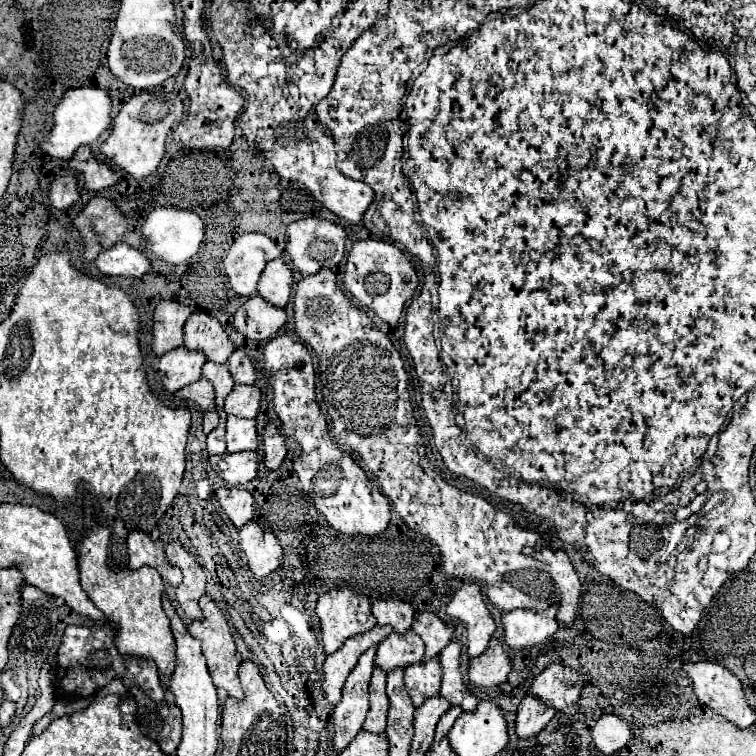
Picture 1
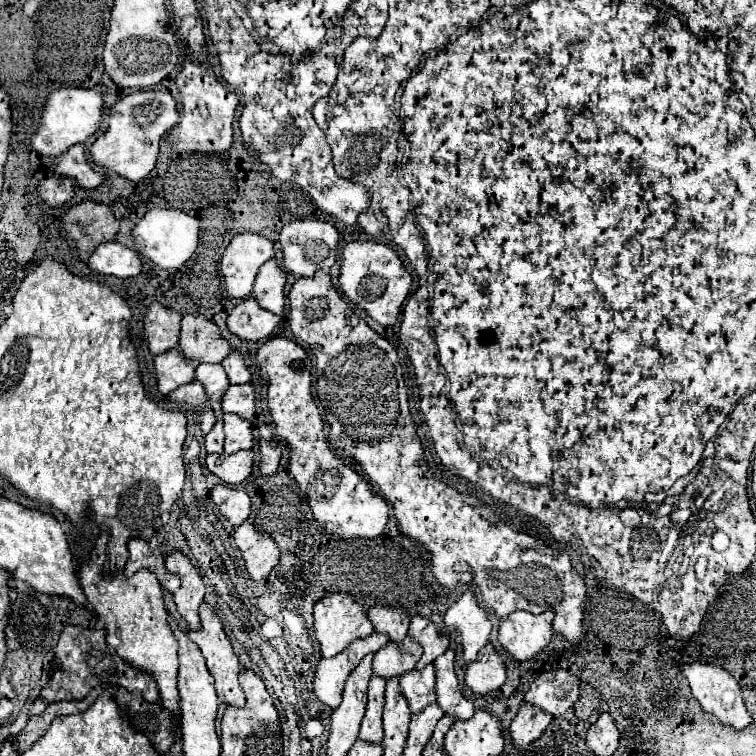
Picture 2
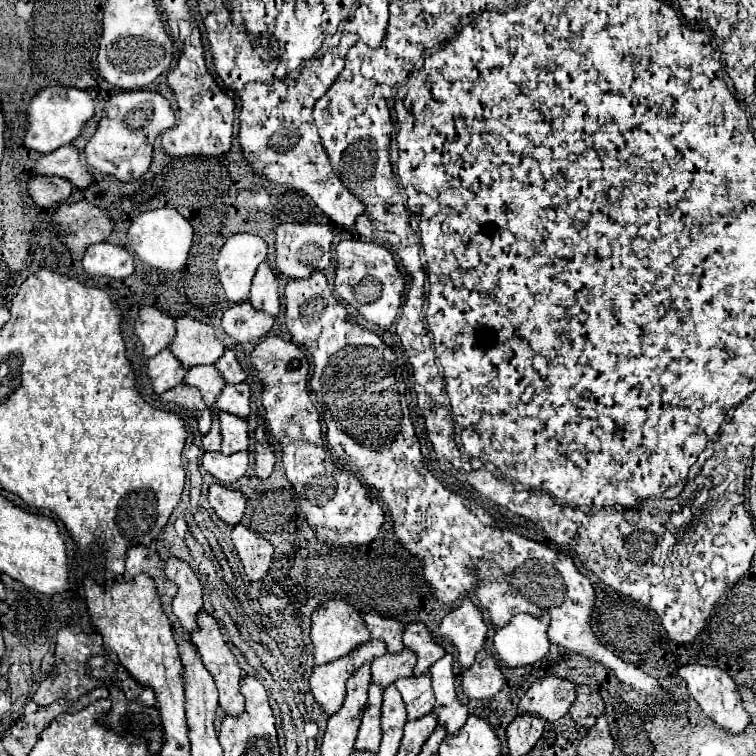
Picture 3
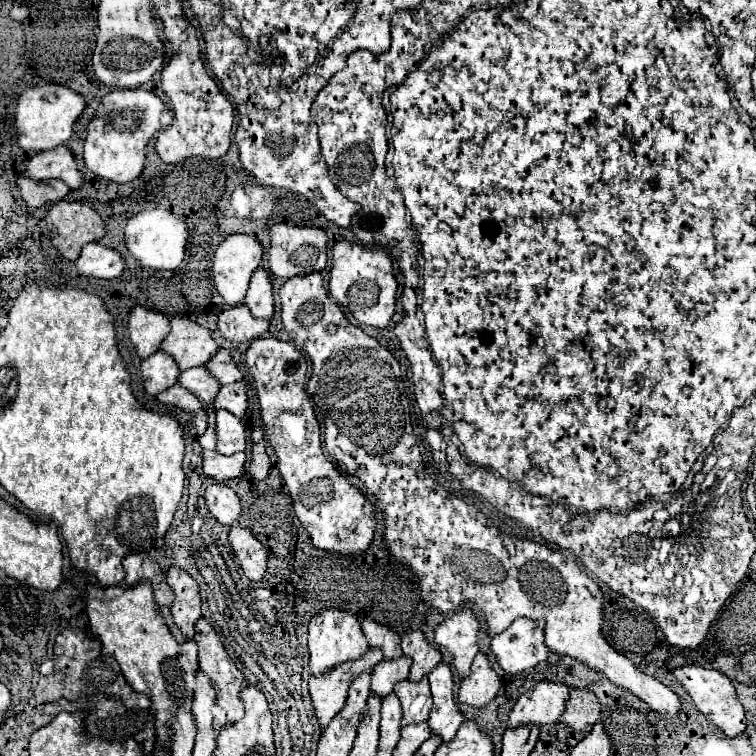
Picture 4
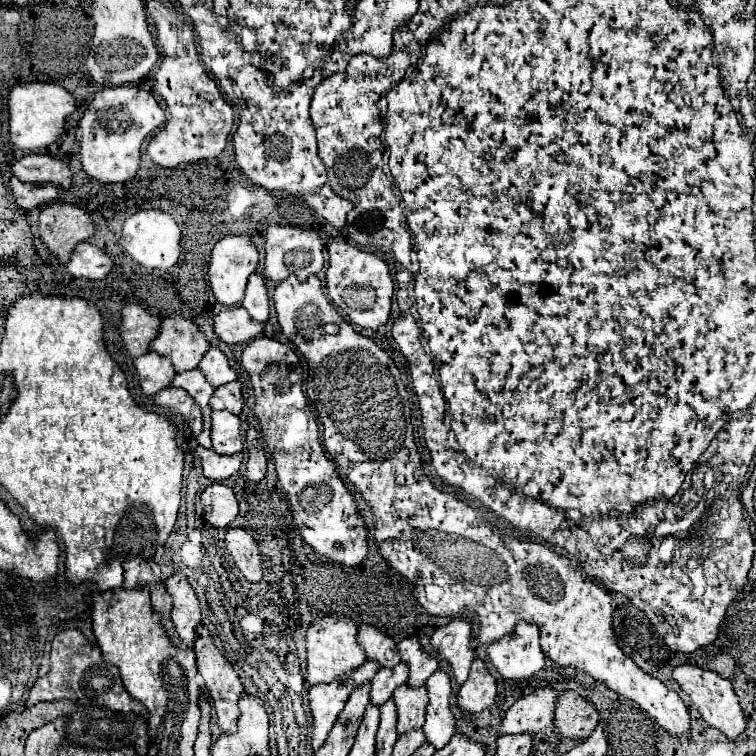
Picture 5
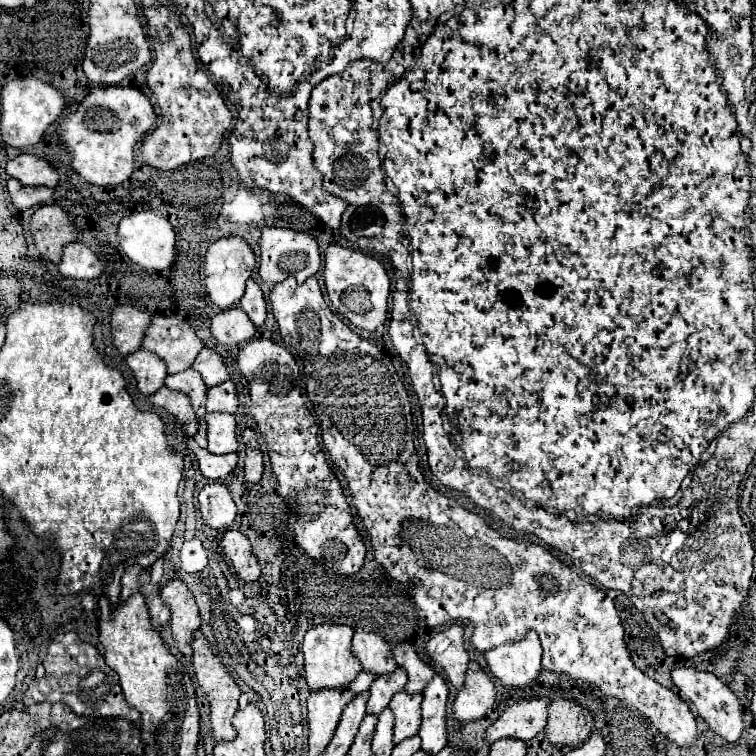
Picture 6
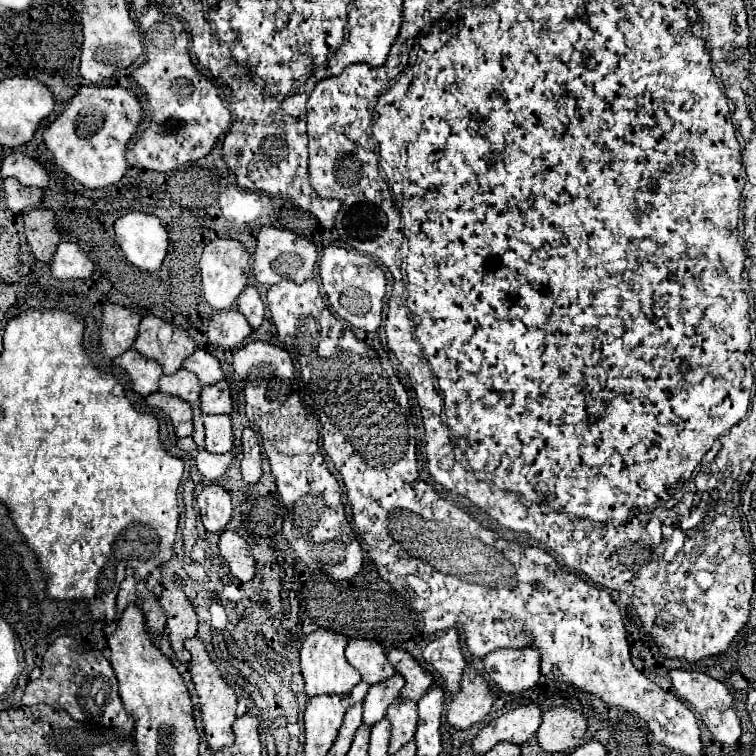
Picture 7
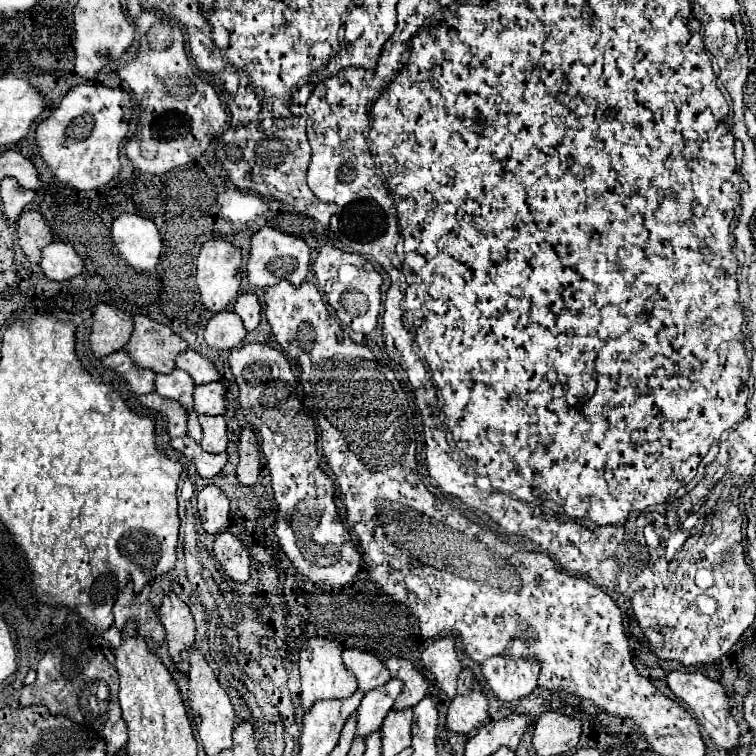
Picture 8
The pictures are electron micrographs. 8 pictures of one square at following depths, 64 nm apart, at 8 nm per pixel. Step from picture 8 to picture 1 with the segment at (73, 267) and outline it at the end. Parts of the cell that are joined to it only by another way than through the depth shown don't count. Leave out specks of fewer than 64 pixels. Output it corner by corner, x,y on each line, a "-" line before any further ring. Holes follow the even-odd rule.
124,242
100,252
100,256
96,258
96,266
102,274
108,276
134,276
134,278
140,278
144,272
152,268
144,252

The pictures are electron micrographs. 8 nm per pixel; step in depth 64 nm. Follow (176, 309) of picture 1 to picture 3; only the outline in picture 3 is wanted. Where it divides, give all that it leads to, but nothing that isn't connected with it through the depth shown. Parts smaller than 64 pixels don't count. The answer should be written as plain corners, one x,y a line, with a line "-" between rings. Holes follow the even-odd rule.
146,306
140,310
138,320
134,322
134,330
136,330
136,336
144,344
144,356
146,358
156,356
164,348
168,348
168,344
176,336
174,318
162,314
154,306

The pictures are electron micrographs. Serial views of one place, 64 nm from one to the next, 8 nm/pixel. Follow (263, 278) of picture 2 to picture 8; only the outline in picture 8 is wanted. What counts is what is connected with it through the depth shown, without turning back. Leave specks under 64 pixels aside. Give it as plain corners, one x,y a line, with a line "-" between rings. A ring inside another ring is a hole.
252,292
240,294
240,296
236,298
234,312
242,318
246,330
254,330
254,328
260,324
260,316
262,316
262,306
260,306
260,302
258,302
258,296
252,294

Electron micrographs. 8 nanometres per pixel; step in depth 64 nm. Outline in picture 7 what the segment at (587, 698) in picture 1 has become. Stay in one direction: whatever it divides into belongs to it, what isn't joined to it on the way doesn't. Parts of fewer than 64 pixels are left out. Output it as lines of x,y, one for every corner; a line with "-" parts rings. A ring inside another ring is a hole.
556,706
544,712
536,736
546,752
566,752
580,746
586,730
588,722
584,714
566,706

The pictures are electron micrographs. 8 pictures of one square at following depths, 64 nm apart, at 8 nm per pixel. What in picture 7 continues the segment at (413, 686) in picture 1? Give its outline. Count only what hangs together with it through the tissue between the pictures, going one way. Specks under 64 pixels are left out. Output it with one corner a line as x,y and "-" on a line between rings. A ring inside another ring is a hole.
396,698
390,706
386,716
392,722
392,738
390,738
390,754
400,750
406,742
414,738
416,724
418,724
418,712
414,700
400,700

